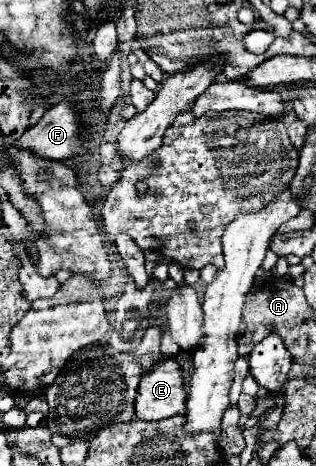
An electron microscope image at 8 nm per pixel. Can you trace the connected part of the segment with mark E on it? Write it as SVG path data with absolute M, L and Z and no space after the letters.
M175 358L159 360L143 374L135 398L135 416L139 420L163 420L185 412L185 390L181 368Z

